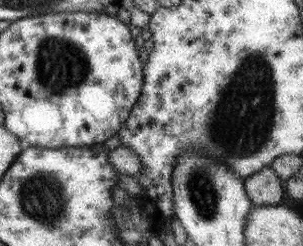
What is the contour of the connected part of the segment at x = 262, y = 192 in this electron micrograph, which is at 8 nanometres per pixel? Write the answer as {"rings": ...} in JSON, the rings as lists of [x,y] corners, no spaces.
{"rings":[[[271,167],[259,169],[244,180],[244,189],[254,205],[278,205],[285,196],[284,180]]]}

